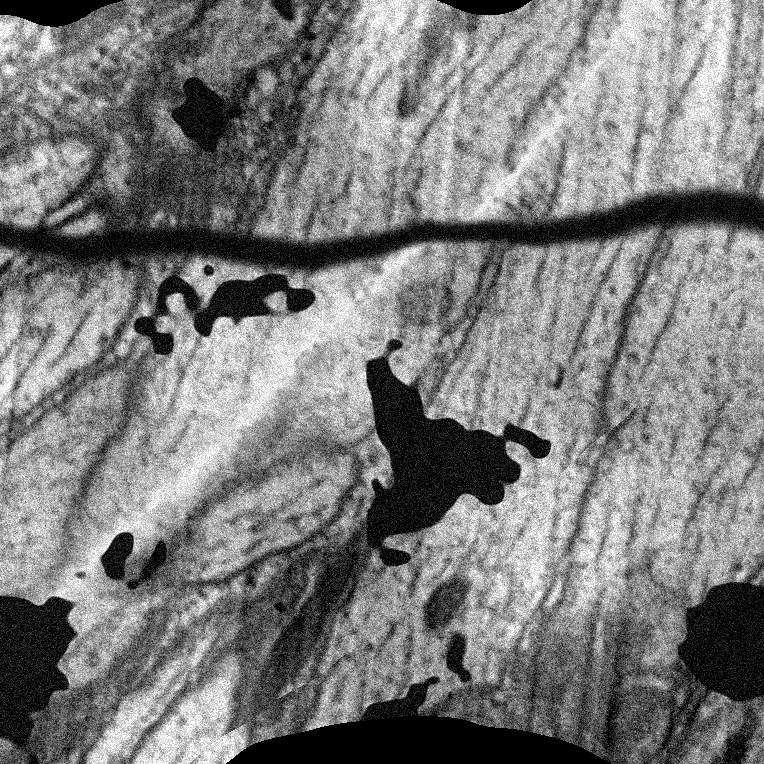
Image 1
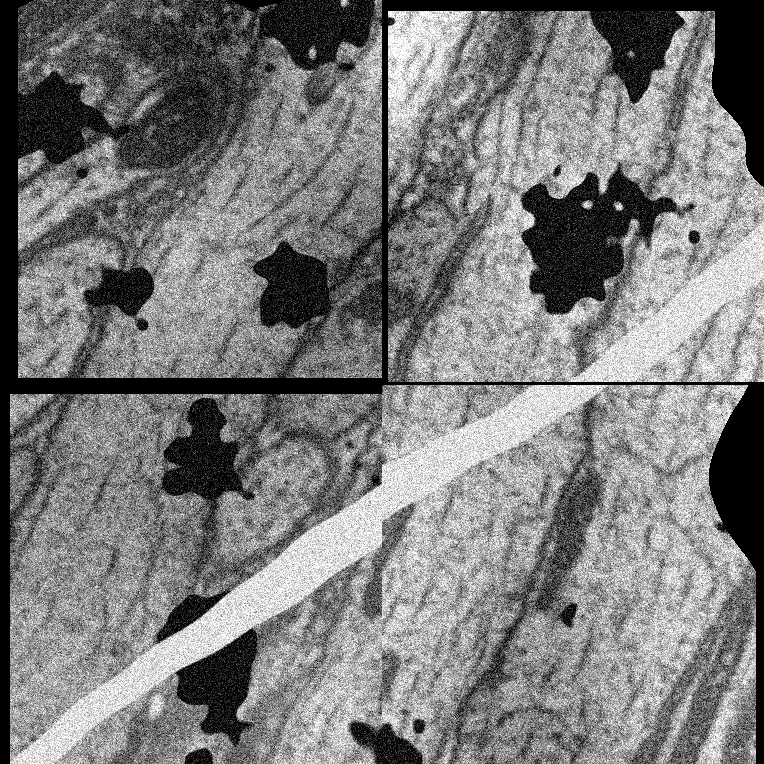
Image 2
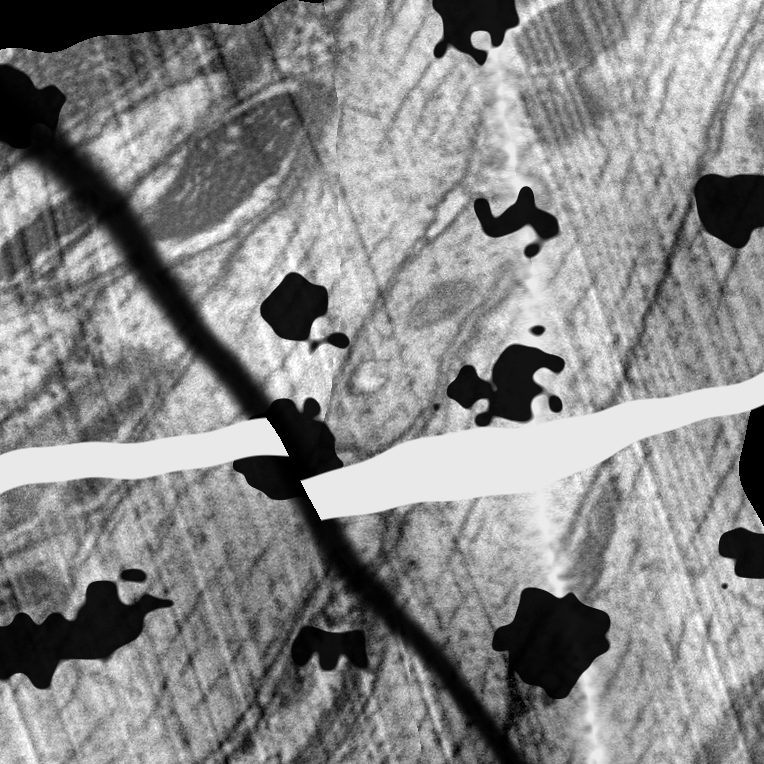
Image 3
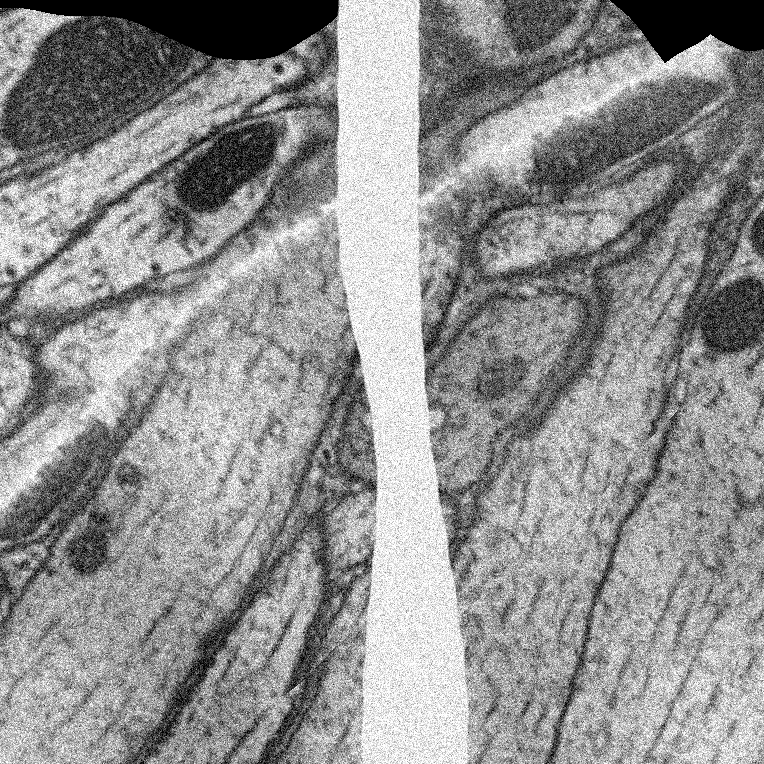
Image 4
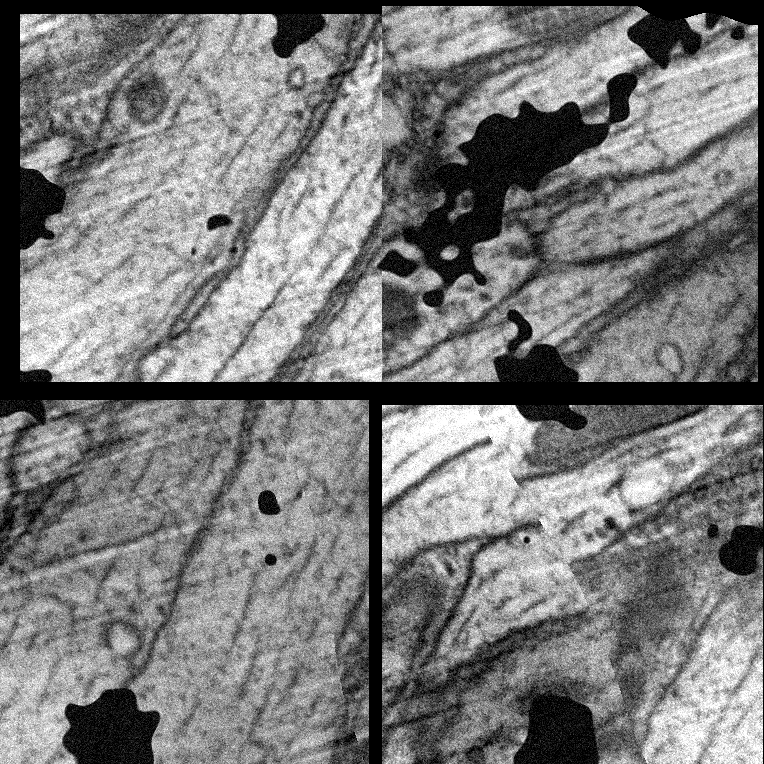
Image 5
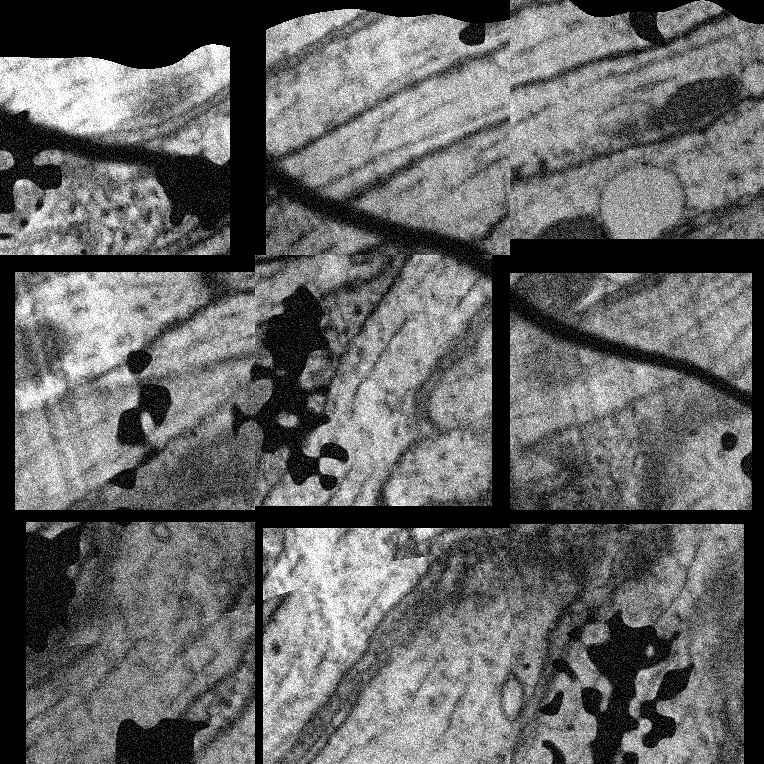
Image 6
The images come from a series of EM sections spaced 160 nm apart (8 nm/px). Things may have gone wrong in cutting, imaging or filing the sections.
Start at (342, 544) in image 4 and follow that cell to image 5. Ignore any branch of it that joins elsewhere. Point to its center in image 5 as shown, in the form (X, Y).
(49, 447)

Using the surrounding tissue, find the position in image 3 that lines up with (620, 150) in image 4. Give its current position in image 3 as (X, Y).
(585, 43)

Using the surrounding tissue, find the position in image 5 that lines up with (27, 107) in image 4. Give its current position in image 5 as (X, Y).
(489, 10)

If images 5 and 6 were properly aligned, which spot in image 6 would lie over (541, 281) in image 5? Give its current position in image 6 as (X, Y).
(160, 337)

